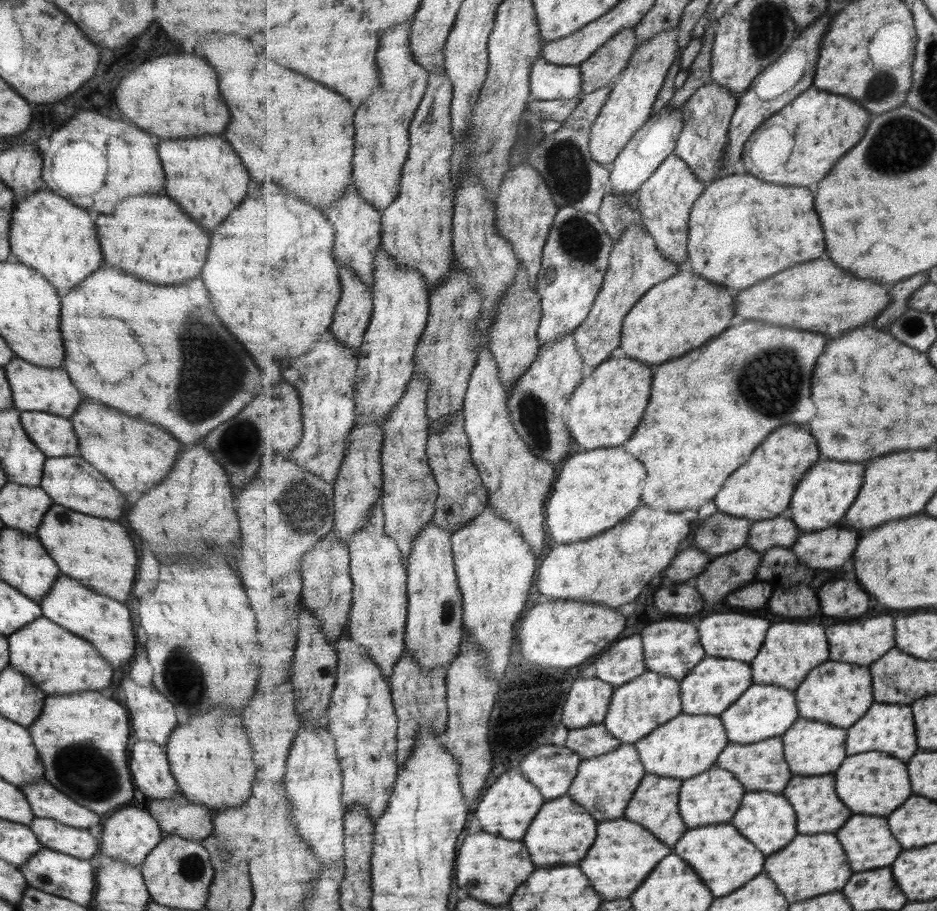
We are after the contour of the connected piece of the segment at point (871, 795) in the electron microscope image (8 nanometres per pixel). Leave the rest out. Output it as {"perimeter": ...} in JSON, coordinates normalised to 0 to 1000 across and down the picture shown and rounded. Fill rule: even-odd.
{"perimeter":[[[923,825],[908,830],[902,834],[902,841],[893,845],[893,869],[898,872],[898,878],[915,894],[949,896],[974,872],[968,843],[968,836],[942,825]]]}

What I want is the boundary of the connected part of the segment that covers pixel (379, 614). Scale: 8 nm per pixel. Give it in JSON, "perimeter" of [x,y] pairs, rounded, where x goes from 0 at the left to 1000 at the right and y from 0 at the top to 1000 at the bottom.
{"perimeter":[[[409,548],[401,551],[393,576],[385,584],[378,585],[371,598],[374,599],[374,626],[378,637],[378,655],[376,673],[372,676],[371,693],[385,709],[393,714],[393,719],[410,737],[410,743],[415,744],[420,739],[423,729],[431,720],[434,706],[433,687],[435,685],[435,626],[431,623],[430,608],[422,591],[417,591],[411,582],[412,566]]]}

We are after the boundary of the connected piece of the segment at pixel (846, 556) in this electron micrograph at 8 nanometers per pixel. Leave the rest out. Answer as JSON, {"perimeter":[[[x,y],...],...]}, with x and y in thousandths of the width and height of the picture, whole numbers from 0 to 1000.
{"perimeter":[[[884,580],[872,584],[856,584],[846,604],[859,621],[872,626],[898,623],[912,608],[917,586],[906,580]]]}

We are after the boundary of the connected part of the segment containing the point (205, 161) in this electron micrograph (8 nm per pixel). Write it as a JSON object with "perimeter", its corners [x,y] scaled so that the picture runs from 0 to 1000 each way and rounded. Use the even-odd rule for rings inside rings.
{"perimeter":[[[215,149],[204,154],[176,154],[170,158],[168,167],[176,187],[176,213],[212,248],[221,252],[229,250],[261,217],[266,193],[249,165],[234,151]]]}

